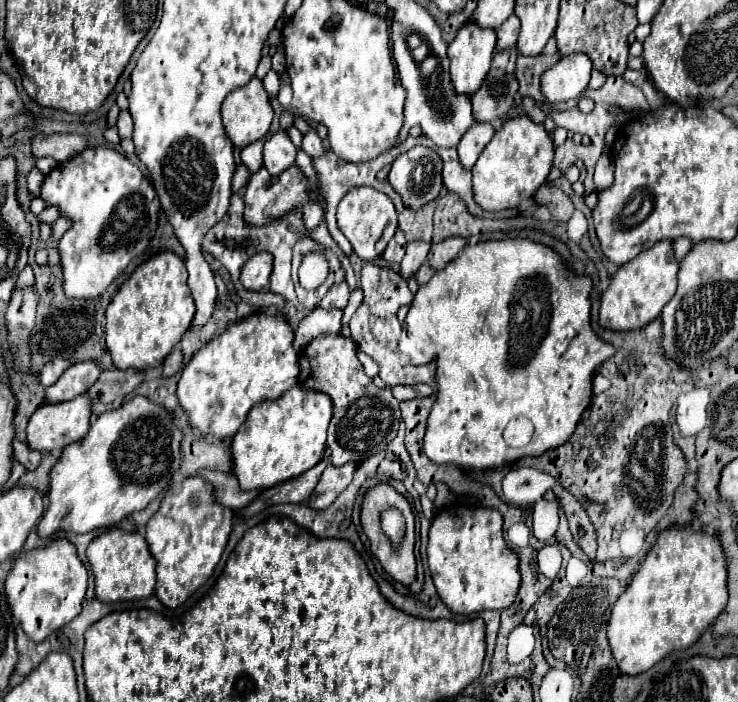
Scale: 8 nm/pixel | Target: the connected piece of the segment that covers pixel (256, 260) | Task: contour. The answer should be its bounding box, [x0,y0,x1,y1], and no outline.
[240,253,272,291]

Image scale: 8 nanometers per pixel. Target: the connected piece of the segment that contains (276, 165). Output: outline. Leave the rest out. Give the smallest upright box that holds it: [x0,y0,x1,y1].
[264,131,296,175]

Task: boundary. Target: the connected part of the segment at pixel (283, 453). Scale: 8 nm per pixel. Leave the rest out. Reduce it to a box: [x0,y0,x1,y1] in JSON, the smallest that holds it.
[232,385,332,491]

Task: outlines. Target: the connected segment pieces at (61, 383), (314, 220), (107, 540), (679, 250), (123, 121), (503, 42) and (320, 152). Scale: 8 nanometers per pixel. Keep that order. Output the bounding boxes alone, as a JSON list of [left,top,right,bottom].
[[46,361,104,401],[304,203,324,231],[88,529,156,603],[674,237,692,261],[116,111,132,137],[496,15,520,49],[302,129,328,159]]

